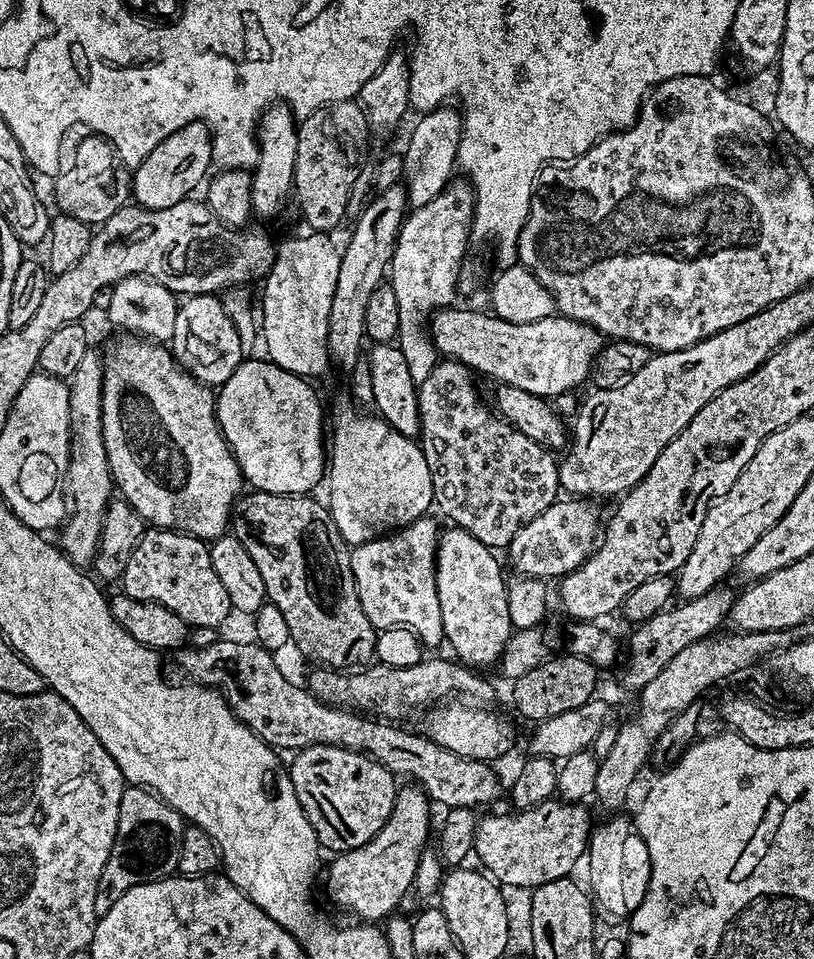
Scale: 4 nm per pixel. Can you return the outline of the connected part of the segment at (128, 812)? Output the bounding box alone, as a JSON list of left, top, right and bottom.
[94,786,186,917]

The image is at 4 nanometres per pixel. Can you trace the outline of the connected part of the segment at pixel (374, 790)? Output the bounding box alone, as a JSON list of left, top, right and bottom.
[290,746,398,853]

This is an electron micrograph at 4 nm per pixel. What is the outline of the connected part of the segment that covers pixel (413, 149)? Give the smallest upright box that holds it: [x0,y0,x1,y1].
[402,106,464,208]

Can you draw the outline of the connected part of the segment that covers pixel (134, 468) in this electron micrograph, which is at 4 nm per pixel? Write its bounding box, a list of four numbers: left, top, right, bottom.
[102,334,246,542]

